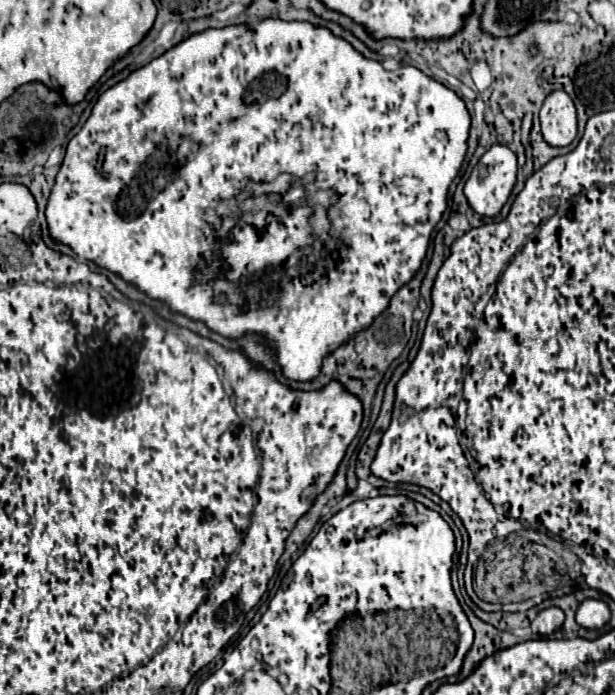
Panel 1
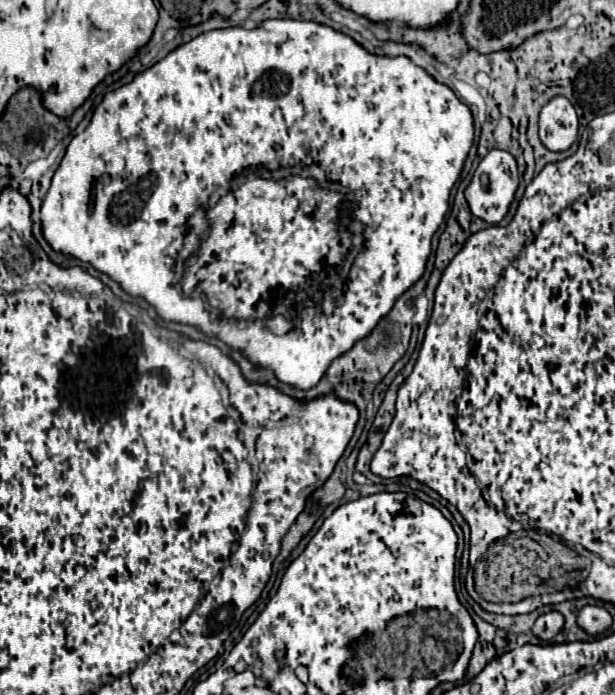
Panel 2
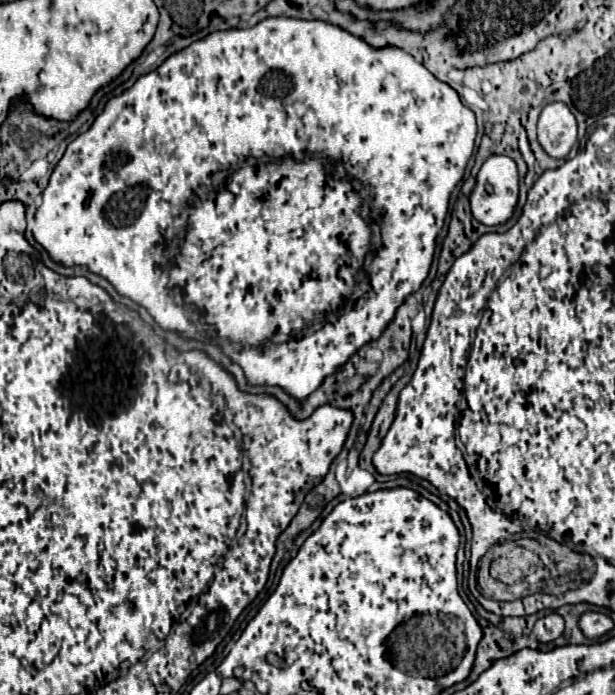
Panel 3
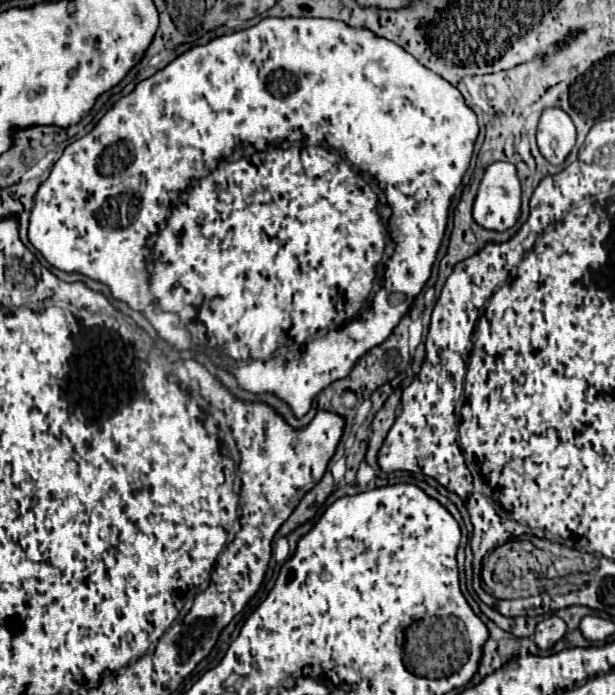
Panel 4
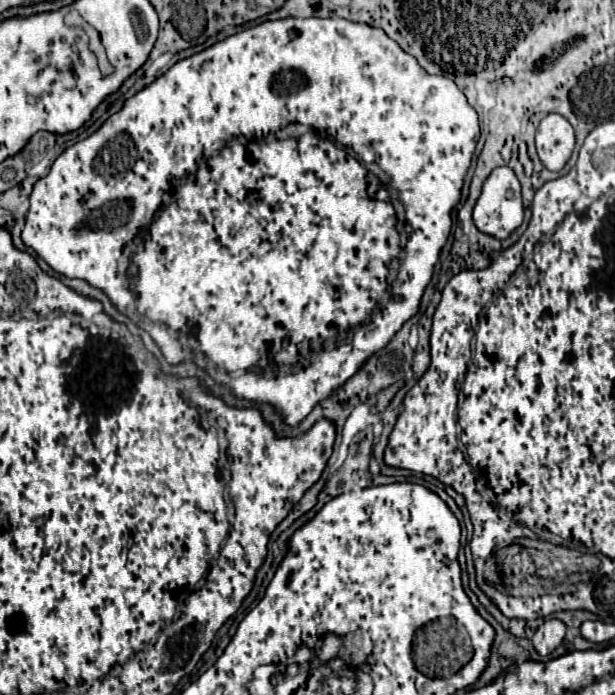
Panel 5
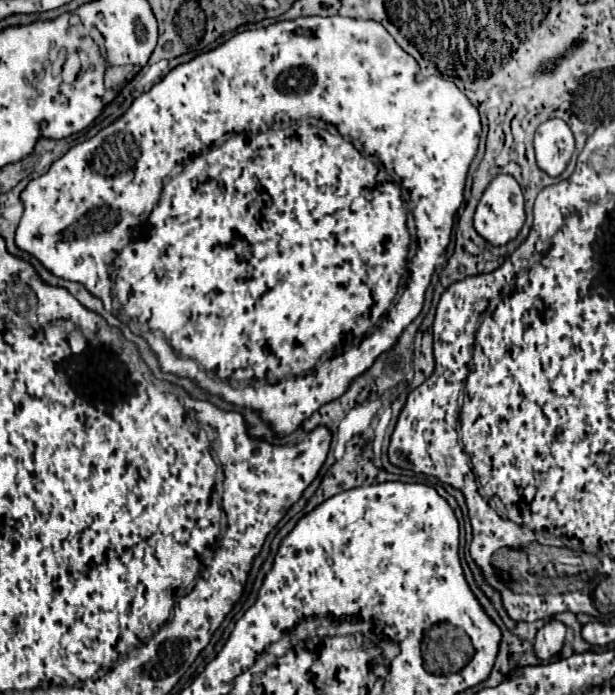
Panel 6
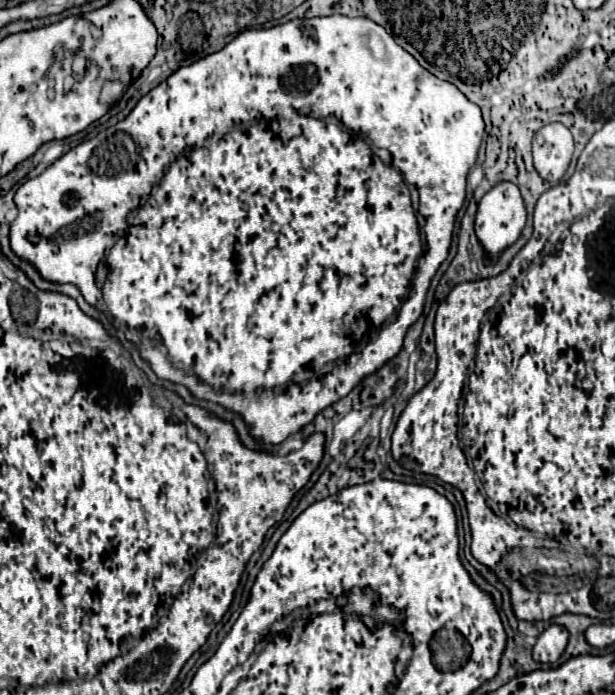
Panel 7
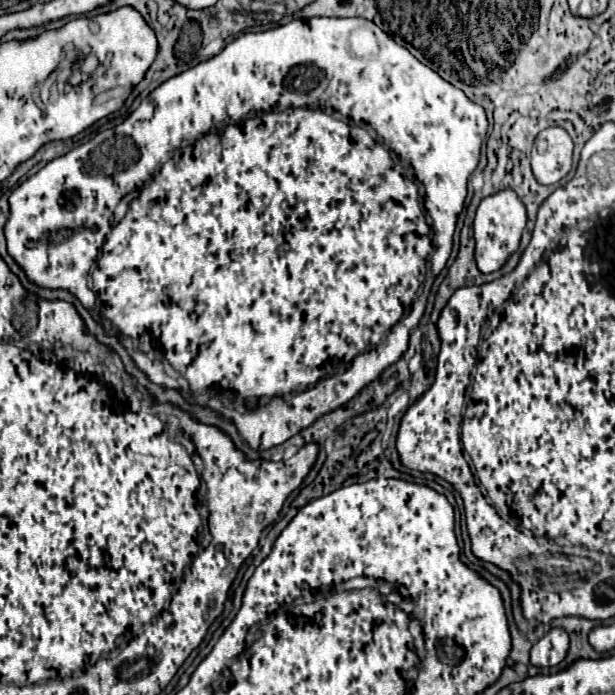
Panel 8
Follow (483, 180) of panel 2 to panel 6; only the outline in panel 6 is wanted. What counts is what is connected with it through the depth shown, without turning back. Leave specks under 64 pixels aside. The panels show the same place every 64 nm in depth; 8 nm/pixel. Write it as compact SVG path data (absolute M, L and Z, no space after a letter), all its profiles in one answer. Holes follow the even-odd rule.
M502 174L502 176L496 176L488 190L482 194L480 198L480 204L476 208L476 214L474 214L474 228L476 232L492 246L502 246L502 244L508 244L510 240L514 240L522 226L524 226L524 198L522 198L522 190L518 186L518 182L508 176L508 174Z

